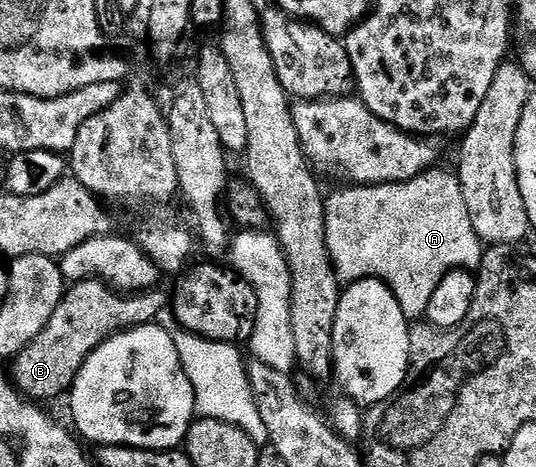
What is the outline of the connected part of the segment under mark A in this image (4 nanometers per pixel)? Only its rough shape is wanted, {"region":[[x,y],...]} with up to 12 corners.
{"region":[[455,174],[326,199],[341,284],[380,279],[416,321],[479,268]]}

